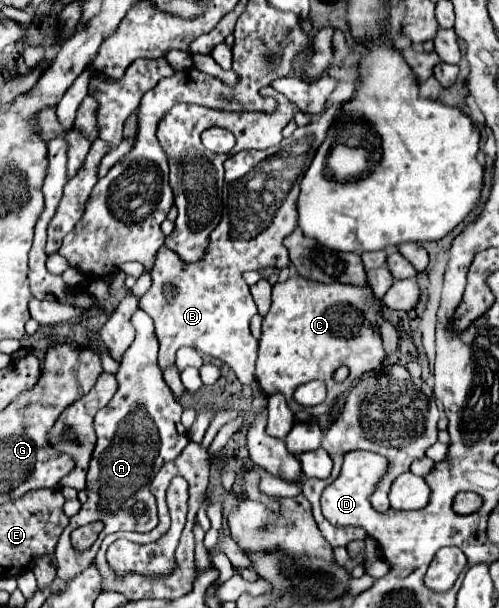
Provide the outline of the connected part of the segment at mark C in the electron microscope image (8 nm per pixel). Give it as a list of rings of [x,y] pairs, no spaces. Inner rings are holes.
[[[291,277],[283,283],[273,285],[273,303],[269,313],[263,317],[261,339],[259,339],[259,357],[257,357],[257,381],[267,395],[283,393],[291,411],[307,411],[313,417],[327,413],[333,405],[335,397],[347,391],[353,385],[353,379],[359,379],[363,373],[373,371],[381,365],[385,351],[381,347],[381,335],[377,333],[377,313],[371,303],[371,289],[357,289],[355,285],[317,285],[313,281],[305,281],[303,277]],[[347,366],[349,377],[343,383],[333,379],[333,373],[339,367]],[[305,381],[323,381],[327,385],[327,399],[317,407],[303,407],[293,401],[295,389]]]

